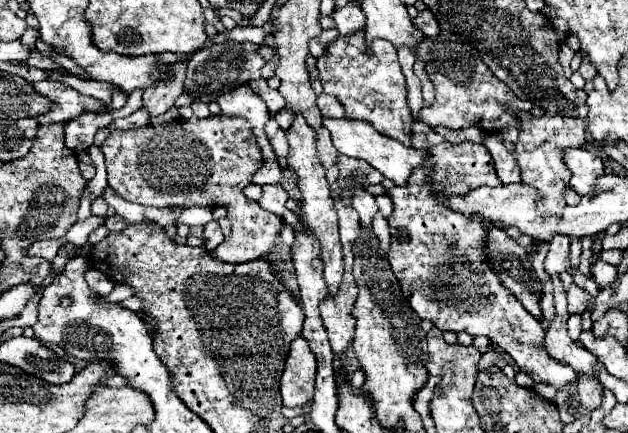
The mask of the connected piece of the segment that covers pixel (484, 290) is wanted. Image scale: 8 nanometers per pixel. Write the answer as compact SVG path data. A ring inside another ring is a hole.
M440 143L428 149L428 159L422 167L416 167L408 183L402 187L388 189L388 195L394 203L394 211L388 217L390 225L390 249L388 249L388 263L400 283L400 289L404 297L408 299L408 305L418 313L420 319L432 321L440 331L466 331L470 335L486 335L496 345L500 345L520 367L522 373L530 375L534 381L548 383L556 389L570 385L576 381L576 373L570 365L560 363L552 357L548 357L548 351L544 347L544 335L546 329L542 323L532 317L522 303L500 283L500 277L488 263L486 255L486 241L488 241L488 229L494 227L492 223L448 223L448 211L442 211L442 203L434 199L432 195L444 193L444 195L466 195L472 189L478 189L482 185L498 187L500 179L492 167L492 157L488 155L488 149L478 143ZM400 235L406 235L406 239L400 239Z

